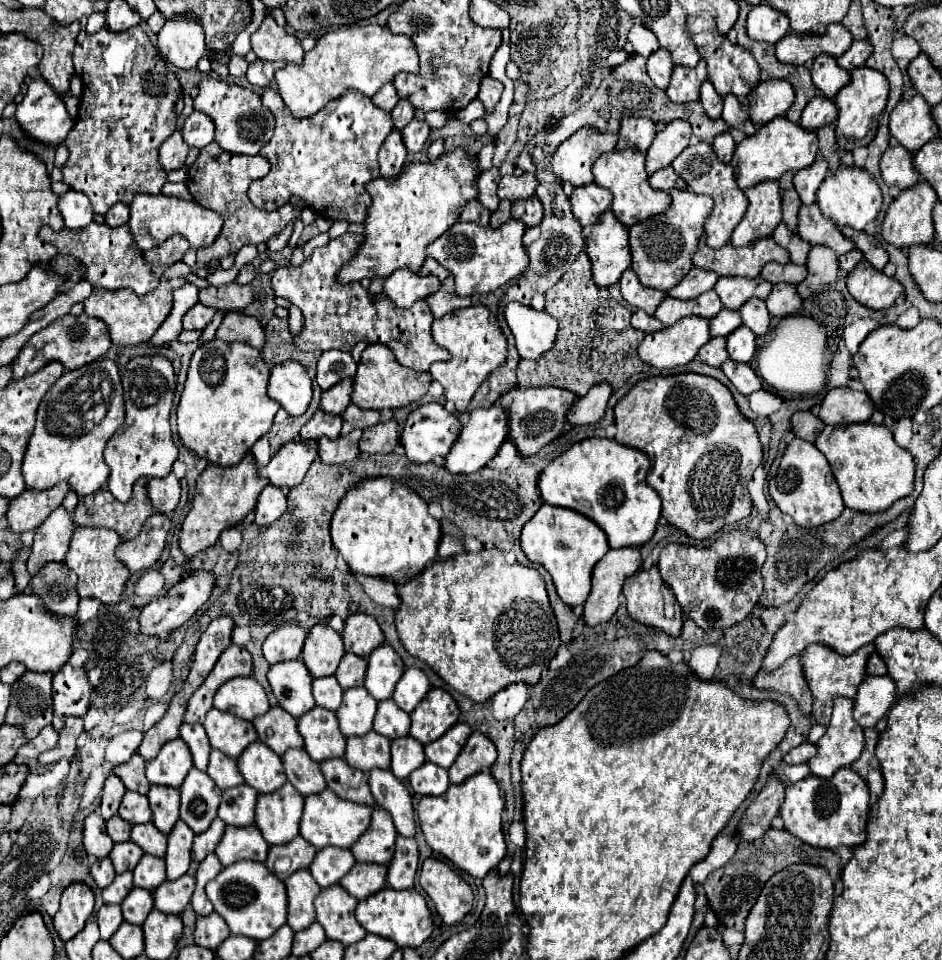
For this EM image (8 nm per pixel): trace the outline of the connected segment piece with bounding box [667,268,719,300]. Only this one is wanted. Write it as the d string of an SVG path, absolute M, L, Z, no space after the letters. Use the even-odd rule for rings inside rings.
M691 268L685 278L667 292L667 296L677 298L677 300L693 300L697 296L701 296L703 292L711 290L717 282L717 274L715 272L705 272L699 268Z

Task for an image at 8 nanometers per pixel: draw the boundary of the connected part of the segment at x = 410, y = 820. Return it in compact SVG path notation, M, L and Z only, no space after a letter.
M373 768L369 772L369 786L375 802L385 808L395 822L395 828L401 836L415 836L415 818L409 790L393 776L389 770Z

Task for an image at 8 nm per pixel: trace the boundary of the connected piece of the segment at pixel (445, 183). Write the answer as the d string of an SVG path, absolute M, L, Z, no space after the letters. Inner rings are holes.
M457 148L427 164L407 164L399 176L393 176L389 180L377 178L369 182L367 192L371 196L371 204L367 208L363 244L357 248L353 258L337 272L337 282L349 284L349 282L359 282L363 278L375 278L375 276L385 278L389 276L389 272L395 272L397 268L409 268L411 272L419 272L419 268L427 258L425 248L433 240L437 240L443 232L447 232L449 226L453 226L459 220L463 204L477 196L475 188L477 172L479 170L475 164L475 156L469 156L465 150Z

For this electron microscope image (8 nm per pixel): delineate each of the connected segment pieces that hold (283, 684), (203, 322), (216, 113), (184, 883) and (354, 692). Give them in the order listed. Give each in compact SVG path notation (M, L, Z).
M301 660L273 664L267 678L279 706L287 710L293 718L303 716L315 706L315 700L311 696L313 678L309 676L309 670Z
M195 304L185 316L183 316L183 328L185 330L203 330L215 316L213 308L207 308L203 304Z
M203 76L199 80L199 94L193 100L193 108L207 114L215 124L215 142L233 154L255 156L273 136L273 114L261 104L261 96L249 88L241 88L237 84L227 84L223 80L215 80L211 76Z
M181 876L179 880L165 880L155 892L153 892L153 900L155 900L155 908L161 912L169 912L169 914L181 914L183 908L189 904L191 894L195 888L195 880L191 876Z
M365 688L345 690L343 702L337 710L337 720L343 736L363 736L371 732L375 710L377 700Z

